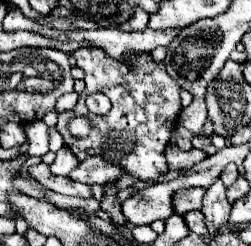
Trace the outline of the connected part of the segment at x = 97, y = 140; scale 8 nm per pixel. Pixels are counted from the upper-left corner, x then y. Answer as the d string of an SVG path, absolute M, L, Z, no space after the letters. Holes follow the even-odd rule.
M78 48L72 54L78 62L78 68L84 70L86 90L80 94L78 104L70 112L58 114L58 132L64 136L64 142L72 150L84 150L90 154L100 154L106 160L122 166L126 174L136 174L140 180L158 180L164 172L168 172L164 148L170 140L170 132L176 124L176 118L182 110L180 106L180 86L166 72L164 64L156 64L150 54L142 54L130 64L112 60L104 56L100 48ZM88 92L102 92L110 98L112 110L104 116L96 116L88 112L84 100ZM84 114L92 122L92 134L86 138L74 138L68 132L68 116Z

